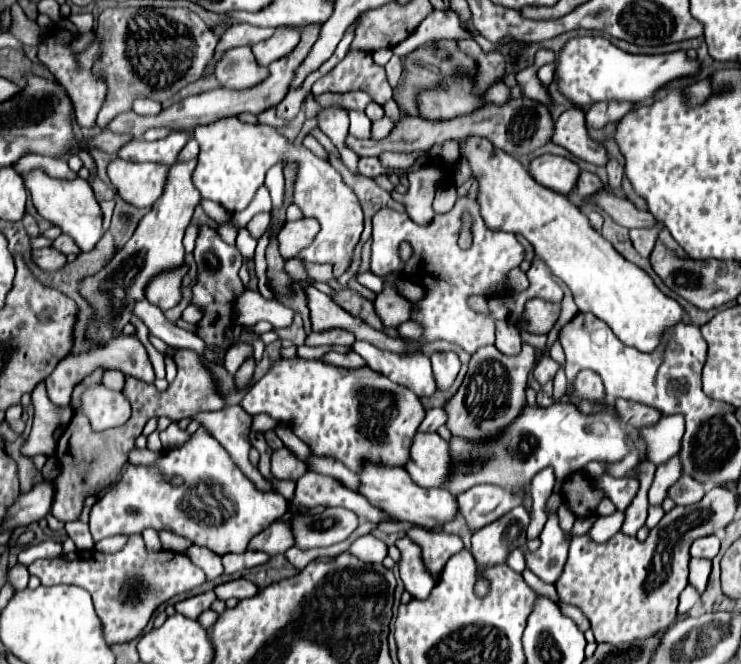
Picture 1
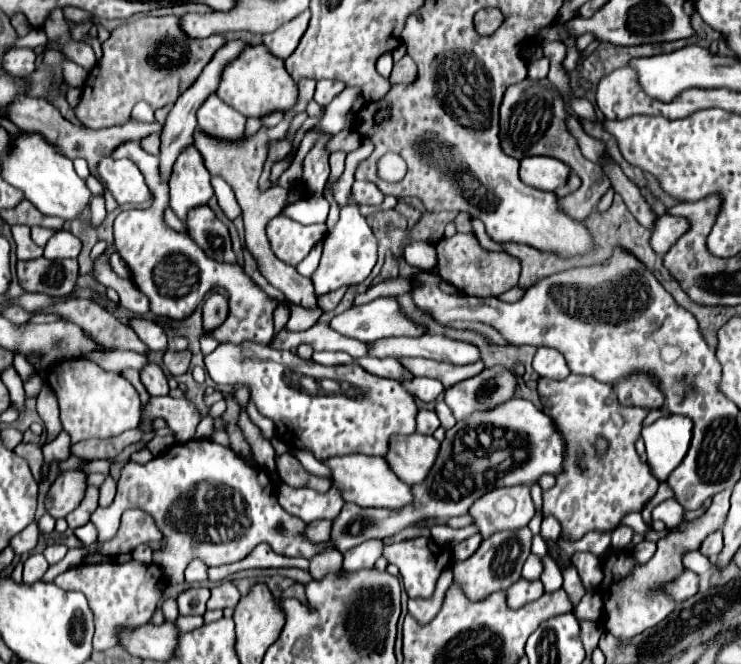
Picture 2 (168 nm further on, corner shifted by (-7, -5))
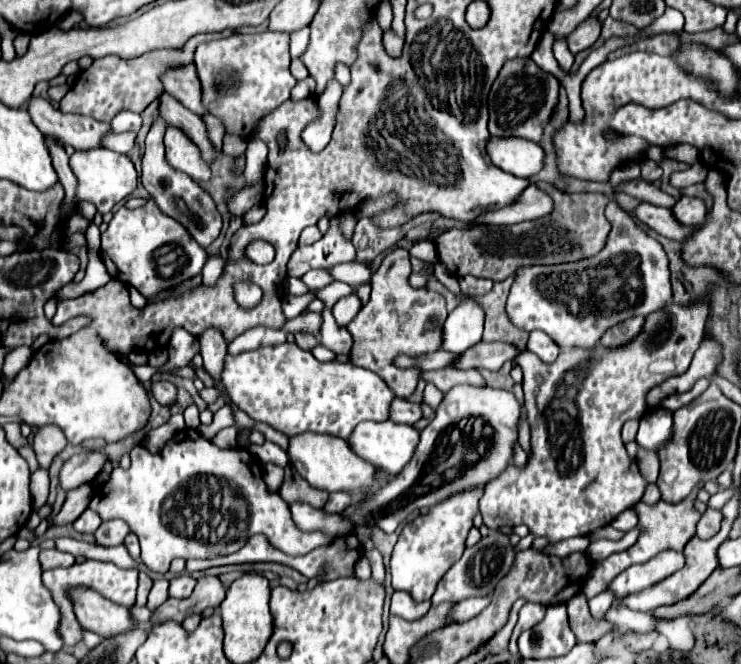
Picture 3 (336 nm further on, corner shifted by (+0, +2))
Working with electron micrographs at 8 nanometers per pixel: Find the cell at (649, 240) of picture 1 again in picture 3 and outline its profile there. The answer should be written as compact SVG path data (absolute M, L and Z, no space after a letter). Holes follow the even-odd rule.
M682 196L672 208L674 218L680 220L682 226L700 226L704 222L704 212L706 212L706 204L690 196Z

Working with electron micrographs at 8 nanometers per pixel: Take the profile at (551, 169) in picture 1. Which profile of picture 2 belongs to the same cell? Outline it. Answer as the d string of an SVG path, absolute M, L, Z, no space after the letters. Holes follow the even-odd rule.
M523 157L519 165L519 177L523 183L543 191L555 191L565 185L569 177L569 167L553 157Z

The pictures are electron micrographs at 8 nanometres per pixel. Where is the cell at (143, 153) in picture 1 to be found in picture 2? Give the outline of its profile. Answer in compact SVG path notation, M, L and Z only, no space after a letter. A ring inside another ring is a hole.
M123 143L111 153L113 159L131 159L143 171L147 185L153 193L153 204L149 209L129 209L115 219L115 247L121 259L127 263L133 285L147 295L151 301L151 313L181 321L187 313L193 313L197 303L203 301L205 293L213 287L223 287L231 299L231 315L241 315L241 323L225 323L225 335L219 343L243 343L243 339L267 345L273 337L273 311L277 299L269 297L237 263L219 263L209 259L201 247L185 233L177 233L163 221L163 209L169 206L169 187L161 181L159 159L141 149L139 143Z

